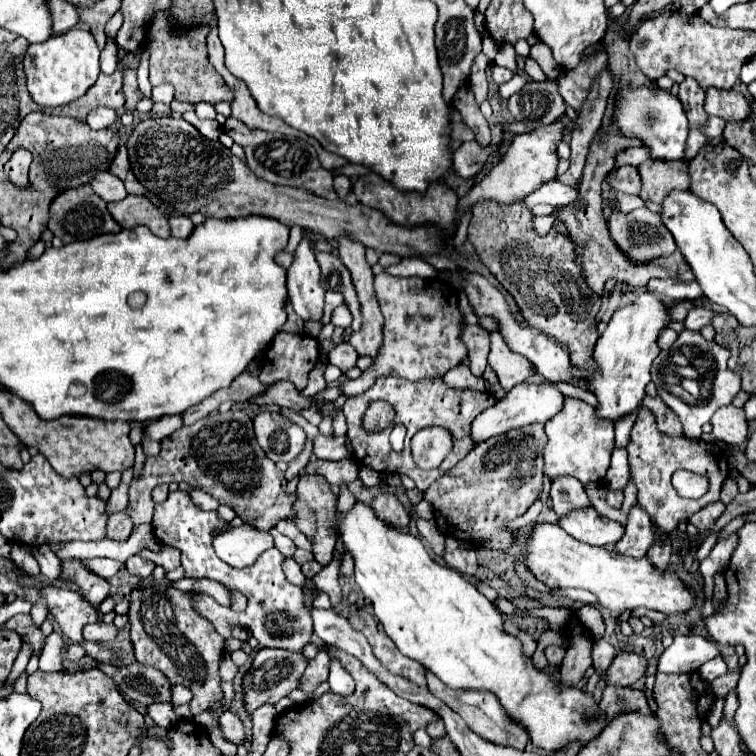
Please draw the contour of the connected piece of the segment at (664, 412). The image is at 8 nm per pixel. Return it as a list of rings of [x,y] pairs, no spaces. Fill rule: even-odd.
[[[645,398],[643,404],[655,412],[657,418],[657,428],[661,434],[665,436],[683,436],[683,426],[677,420],[677,416],[665,406],[665,402],[661,398]]]

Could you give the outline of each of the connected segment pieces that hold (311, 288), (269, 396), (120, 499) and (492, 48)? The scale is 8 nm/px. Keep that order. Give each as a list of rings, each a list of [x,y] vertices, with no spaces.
[[[307,240],[297,246],[297,256],[287,270],[287,288],[293,310],[303,320],[321,320],[325,290],[321,286],[321,270]]]
[[[277,382],[273,386],[267,386],[265,394],[257,396],[257,400],[253,400],[255,404],[277,404],[277,406],[287,406],[293,408],[297,414],[301,414],[305,408],[309,408],[313,404],[313,398],[307,398],[301,394],[301,390],[297,390],[293,384],[289,382]]]
[[[129,468],[129,470],[123,472],[121,484],[111,492],[111,498],[109,498],[109,502],[107,502],[107,510],[109,510],[109,512],[125,510],[125,506],[127,506],[127,490],[129,490],[131,480],[133,480],[133,468]]]
[[[483,30],[483,54],[485,54],[489,60],[493,60],[495,54],[497,54],[497,50],[499,50],[499,46],[493,42],[493,38],[489,36],[489,32]]]

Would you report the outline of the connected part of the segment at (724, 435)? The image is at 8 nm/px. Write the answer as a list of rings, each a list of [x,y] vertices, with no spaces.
[[[723,406],[711,418],[713,430],[703,436],[707,442],[725,442],[729,446],[739,446],[747,440],[747,420],[741,408]]]

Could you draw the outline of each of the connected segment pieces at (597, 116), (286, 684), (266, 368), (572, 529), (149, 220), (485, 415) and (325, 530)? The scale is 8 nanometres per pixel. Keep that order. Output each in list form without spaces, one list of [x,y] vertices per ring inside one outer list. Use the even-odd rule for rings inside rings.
[[[603,70],[601,76],[597,78],[597,82],[593,84],[593,90],[579,114],[577,130],[573,132],[573,140],[571,140],[571,166],[565,174],[556,176],[559,182],[567,184],[571,188],[577,188],[581,182],[581,172],[585,166],[587,150],[589,150],[589,144],[591,144],[595,132],[601,126],[611,88],[613,88],[611,74],[607,70]]]
[[[261,648],[253,660],[251,670],[243,678],[245,686],[245,706],[247,712],[255,712],[259,706],[267,704],[277,704],[281,698],[285,698],[291,690],[299,688],[299,680],[307,668],[307,658],[299,652],[283,650],[283,648]]]
[[[279,332],[265,352],[259,380],[263,384],[289,380],[303,390],[307,386],[307,376],[313,370],[317,358],[319,342],[315,338],[307,334]]]
[[[577,508],[569,514],[561,516],[557,524],[571,534],[573,538],[593,544],[593,546],[611,546],[617,540],[621,540],[625,528],[619,522],[613,522],[605,516],[601,516],[595,508]]]
[[[127,194],[127,198],[107,204],[107,210],[121,224],[121,228],[133,228],[137,224],[145,224],[153,234],[161,238],[167,238],[171,234],[167,218],[145,196]]]
[[[517,384],[503,400],[499,400],[495,406],[487,408],[485,412],[481,412],[473,420],[473,424],[471,424],[471,440],[473,440],[473,444],[479,444],[479,442],[489,440],[491,436],[499,436],[499,434],[503,434],[507,430],[521,428],[525,424],[533,424],[533,422],[545,424],[549,418],[553,418],[561,410],[561,398],[563,398],[563,394],[557,388],[549,386],[549,384],[543,384],[543,386]]]
[[[301,474],[297,484],[297,496],[293,504],[293,522],[295,526],[313,542],[313,556],[319,564],[329,564],[333,558],[333,548],[337,542],[335,532],[329,532],[329,520],[333,520],[337,496],[329,490],[329,482],[319,474]]]

